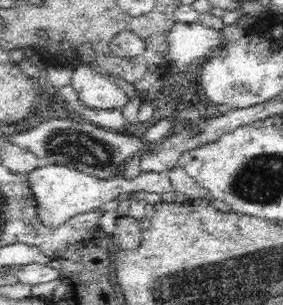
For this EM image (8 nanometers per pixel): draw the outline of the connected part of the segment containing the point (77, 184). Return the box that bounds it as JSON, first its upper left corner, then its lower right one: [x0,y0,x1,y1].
[27,164,173,226]

